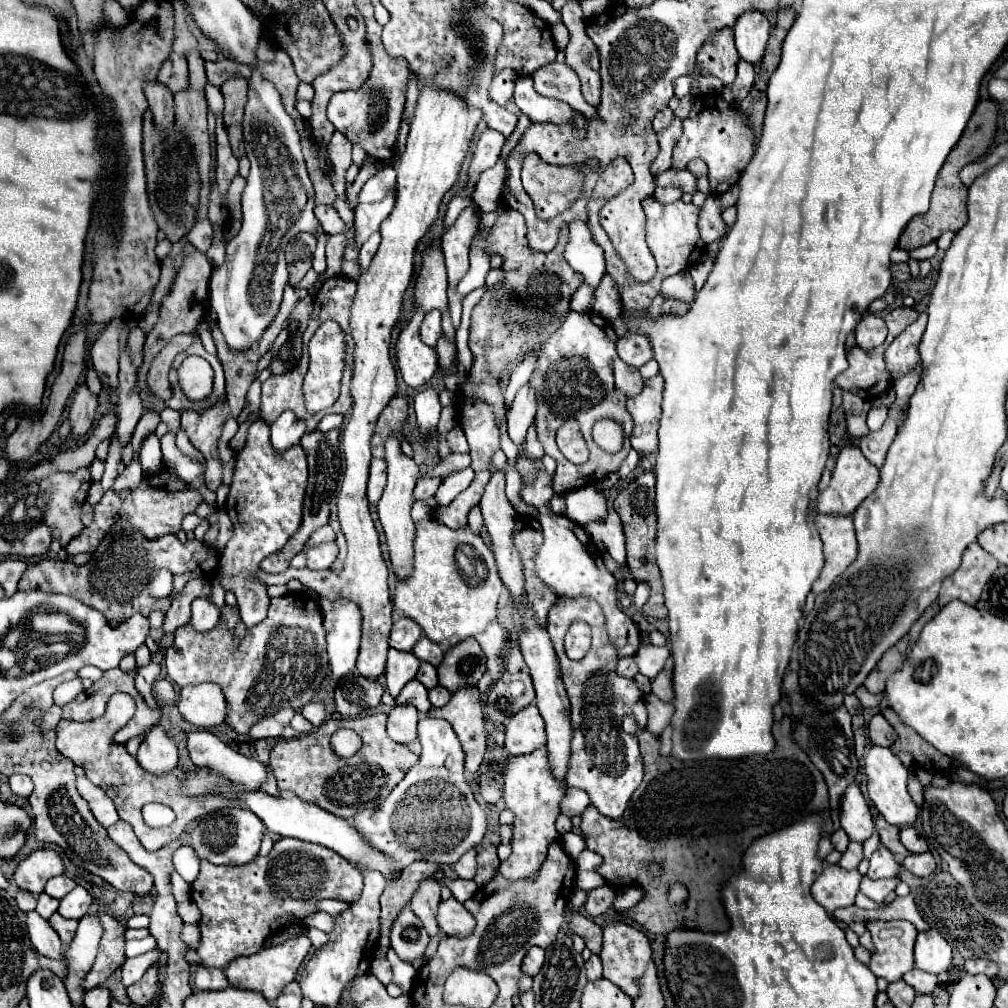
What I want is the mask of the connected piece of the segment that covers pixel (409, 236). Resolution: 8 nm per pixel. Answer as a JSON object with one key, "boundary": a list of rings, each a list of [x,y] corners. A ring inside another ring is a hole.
{"boundary":[[[424,85],[418,97],[418,105],[416,105],[416,113],[410,121],[410,133],[408,133],[408,143],[406,143],[406,153],[402,157],[398,157],[398,161],[394,163],[394,169],[398,171],[398,183],[396,183],[396,203],[392,213],[384,219],[384,223],[380,225],[380,247],[376,253],[376,273],[374,273],[374,289],[370,289],[370,305],[352,305],[352,337],[356,341],[354,347],[354,377],[352,377],[352,385],[350,385],[350,393],[354,397],[354,411],[352,417],[348,419],[346,427],[344,427],[344,435],[342,435],[342,449],[344,449],[344,457],[346,457],[346,473],[344,473],[344,483],[342,489],[336,497],[338,503],[338,519],[342,525],[342,533],[346,535],[348,541],[348,557],[346,557],[346,565],[340,573],[332,573],[332,571],[310,571],[310,569],[286,569],[284,577],[286,581],[290,579],[298,579],[304,587],[312,587],[320,597],[328,597],[328,599],[336,599],[336,597],[348,597],[350,601],[358,601],[360,609],[362,609],[362,645],[360,645],[360,653],[358,653],[358,661],[356,661],[356,671],[368,679],[376,679],[378,675],[384,673],[386,667],[386,653],[388,653],[388,635],[390,635],[390,627],[392,627],[392,603],[390,603],[390,591],[388,591],[388,567],[384,563],[382,551],[380,551],[380,541],[378,541],[378,531],[374,527],[374,521],[370,517],[368,511],[368,499],[366,499],[366,481],[368,481],[368,467],[370,467],[370,439],[374,435],[374,425],[378,415],[382,413],[382,409],[388,405],[388,401],[396,395],[396,371],[394,365],[390,361],[390,333],[398,323],[400,317],[400,307],[402,307],[402,297],[404,291],[410,285],[412,279],[412,265],[414,265],[414,249],[418,245],[418,241],[426,235],[426,231],[430,229],[430,225],[434,223],[434,219],[438,217],[438,207],[442,197],[446,195],[446,191],[452,189],[454,181],[458,179],[460,173],[460,165],[462,159],[468,151],[470,139],[474,135],[474,127],[480,121],[480,111],[468,111],[466,103],[462,97],[436,89],[434,85]]]}

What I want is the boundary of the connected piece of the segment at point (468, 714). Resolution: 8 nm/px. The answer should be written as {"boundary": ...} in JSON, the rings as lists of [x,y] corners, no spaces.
{"boundary":[[[462,689],[454,693],[448,705],[430,711],[428,717],[444,719],[452,725],[466,753],[466,771],[476,773],[482,763],[488,737],[478,689]]]}

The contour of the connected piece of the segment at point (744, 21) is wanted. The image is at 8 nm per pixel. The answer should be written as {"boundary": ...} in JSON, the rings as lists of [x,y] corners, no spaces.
{"boundary":[[[746,11],[734,25],[734,39],[738,55],[748,63],[758,63],[764,55],[770,35],[768,19],[758,11]]]}

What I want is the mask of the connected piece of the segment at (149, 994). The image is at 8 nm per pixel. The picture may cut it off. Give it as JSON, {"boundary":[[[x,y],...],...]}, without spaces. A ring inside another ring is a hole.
{"boundary":[[[154,963],[136,985],[126,989],[126,993],[128,993],[128,997],[130,997],[130,1001],[134,1005],[148,1005],[148,1003],[154,1001],[154,997],[158,993],[158,985],[160,985],[160,981],[158,981],[158,967],[160,965]]]}

